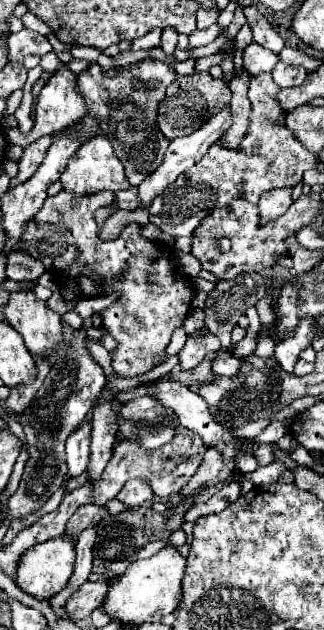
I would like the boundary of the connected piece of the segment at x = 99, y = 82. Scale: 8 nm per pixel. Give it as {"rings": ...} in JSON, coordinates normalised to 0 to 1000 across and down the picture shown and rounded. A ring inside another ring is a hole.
{"rings":[[[469,90],[438,94],[414,106],[370,110],[327,125],[302,100],[284,100],[253,116],[241,116],[241,144],[259,157],[265,179],[302,192],[309,211],[346,224],[358,246],[389,265],[401,294],[432,294],[500,259],[506,240],[525,230],[525,221],[512,221],[488,202],[488,170],[506,157],[512,138],[531,129],[537,119],[519,103]]]}

